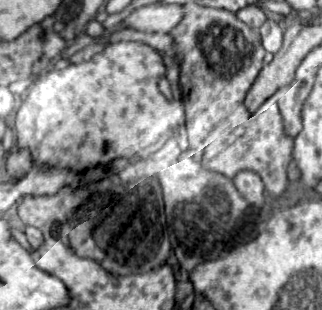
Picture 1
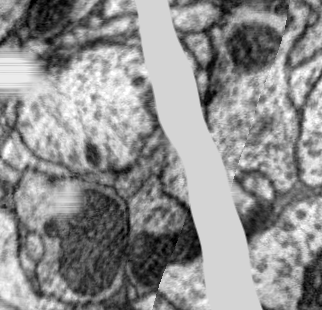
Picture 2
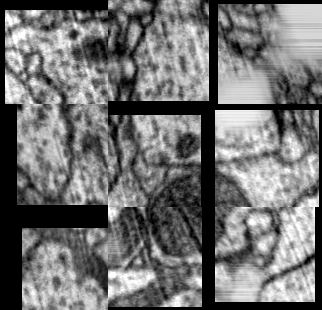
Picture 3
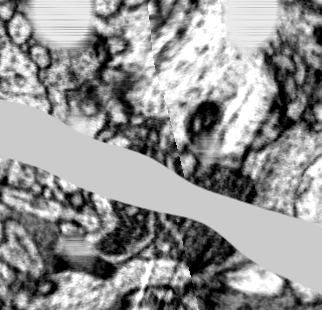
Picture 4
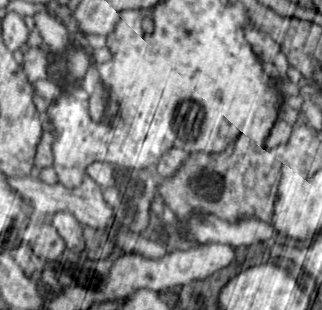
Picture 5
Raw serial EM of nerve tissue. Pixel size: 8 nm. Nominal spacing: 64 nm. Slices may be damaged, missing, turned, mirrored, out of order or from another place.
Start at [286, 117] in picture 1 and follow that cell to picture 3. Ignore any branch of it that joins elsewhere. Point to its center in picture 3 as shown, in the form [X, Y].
[47, 95]

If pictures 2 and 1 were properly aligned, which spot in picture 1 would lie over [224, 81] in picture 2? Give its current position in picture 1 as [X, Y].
[201, 84]

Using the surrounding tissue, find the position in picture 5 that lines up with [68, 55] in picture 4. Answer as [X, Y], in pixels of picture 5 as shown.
[61, 64]

